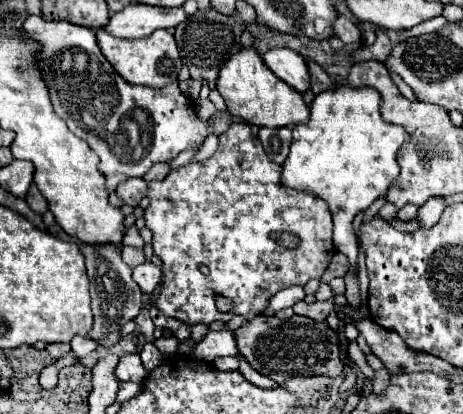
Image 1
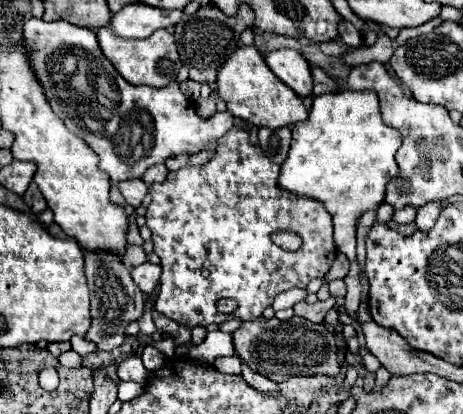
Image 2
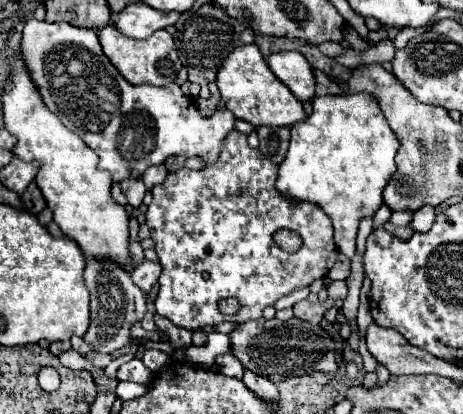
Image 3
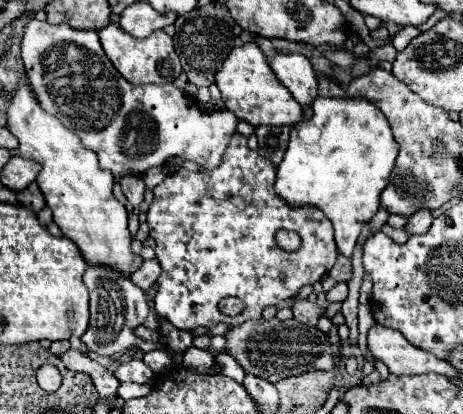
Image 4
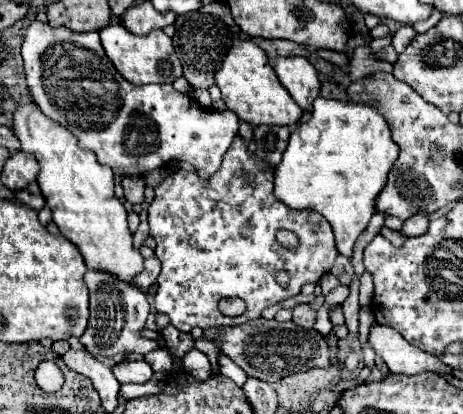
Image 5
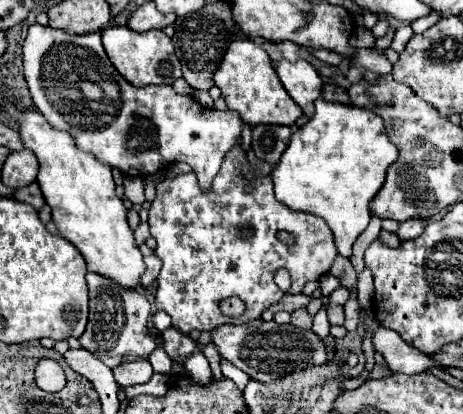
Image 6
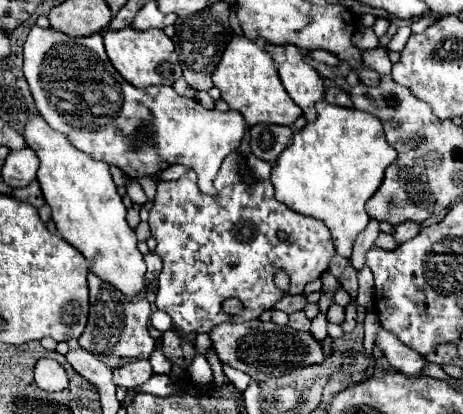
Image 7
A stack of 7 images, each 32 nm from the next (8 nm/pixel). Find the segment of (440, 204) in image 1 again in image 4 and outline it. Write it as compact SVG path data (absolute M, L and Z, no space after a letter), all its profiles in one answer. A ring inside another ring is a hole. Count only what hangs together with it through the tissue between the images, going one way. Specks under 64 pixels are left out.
M422 208L420 212L414 212L414 216L408 220L406 230L410 234L424 234L424 232L428 232L432 220L434 220L432 212L428 212L428 208Z

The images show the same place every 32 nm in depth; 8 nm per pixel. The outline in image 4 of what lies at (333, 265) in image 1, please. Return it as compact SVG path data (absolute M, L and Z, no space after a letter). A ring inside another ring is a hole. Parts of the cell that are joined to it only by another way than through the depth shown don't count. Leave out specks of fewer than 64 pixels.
M338 254L338 260L334 264L334 268L328 272L334 280L338 282L348 282L352 276L352 266L350 266L350 258L346 258L344 254Z

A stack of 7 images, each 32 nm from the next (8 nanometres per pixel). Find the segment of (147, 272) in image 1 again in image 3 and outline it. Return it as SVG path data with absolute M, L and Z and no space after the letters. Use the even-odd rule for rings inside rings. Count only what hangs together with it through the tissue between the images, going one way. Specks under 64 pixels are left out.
M144 260L142 264L138 264L138 266L132 270L132 280L136 282L136 286L138 286L142 292L150 292L152 286L158 282L160 272L162 272L160 264Z

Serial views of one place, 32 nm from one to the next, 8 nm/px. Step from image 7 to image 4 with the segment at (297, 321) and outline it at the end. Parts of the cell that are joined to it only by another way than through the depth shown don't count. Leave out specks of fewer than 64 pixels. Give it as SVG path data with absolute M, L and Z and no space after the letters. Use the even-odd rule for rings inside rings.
M298 300L298 302L292 306L292 310L294 310L294 318L296 318L298 322L316 326L318 320L320 320L320 316L322 316L322 310L324 310L324 308L316 306L316 304L308 302L308 300Z

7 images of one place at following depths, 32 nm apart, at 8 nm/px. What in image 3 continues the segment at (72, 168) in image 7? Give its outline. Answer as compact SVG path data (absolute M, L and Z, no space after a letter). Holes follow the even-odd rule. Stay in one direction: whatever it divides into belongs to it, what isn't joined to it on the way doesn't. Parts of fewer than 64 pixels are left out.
M22 54L4 58L4 66L8 66L2 92L4 128L18 138L12 154L20 160L34 160L40 164L36 184L42 190L48 208L54 212L54 222L68 238L76 240L84 256L108 256L124 266L128 262L128 214L110 196L110 174L98 170L96 152L90 150L80 136L70 132L56 114L48 112L40 90L30 80Z

